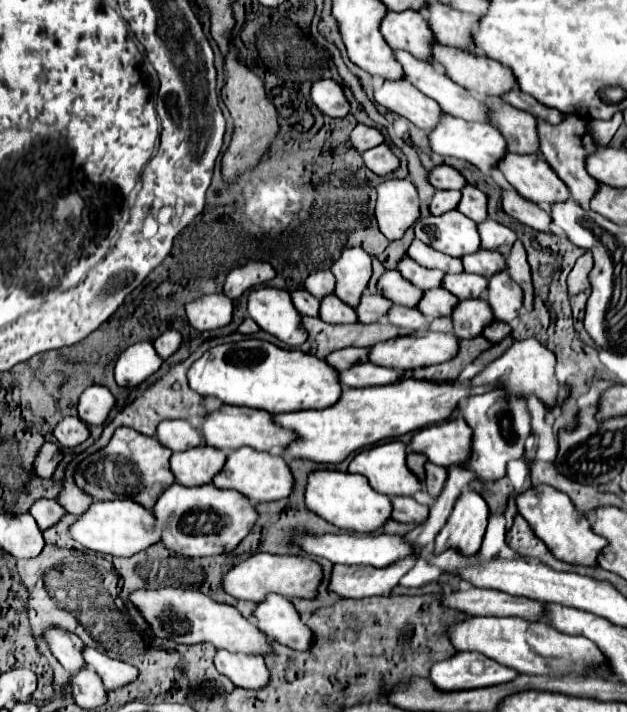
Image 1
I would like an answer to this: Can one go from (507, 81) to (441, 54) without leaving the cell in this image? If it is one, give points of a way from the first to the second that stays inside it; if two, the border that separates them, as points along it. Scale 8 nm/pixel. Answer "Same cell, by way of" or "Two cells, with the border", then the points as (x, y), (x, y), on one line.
Same cell, by way of (475, 75)

